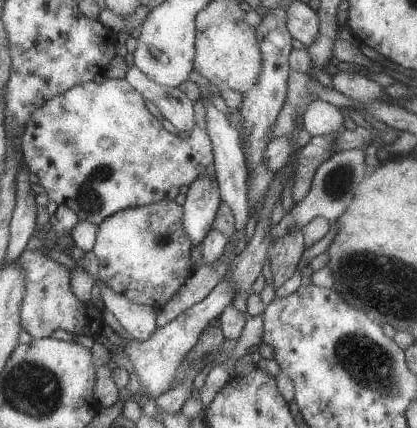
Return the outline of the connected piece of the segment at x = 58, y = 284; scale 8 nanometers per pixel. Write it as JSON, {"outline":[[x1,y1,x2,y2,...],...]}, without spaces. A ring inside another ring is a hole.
{"outline":[[24,249,18,257,18,266,24,274,24,298,20,302,20,326,32,339,48,338,56,330,73,335,91,335,95,338,103,325,101,310,92,303,80,302,72,294,69,269,48,257,40,249]]}

